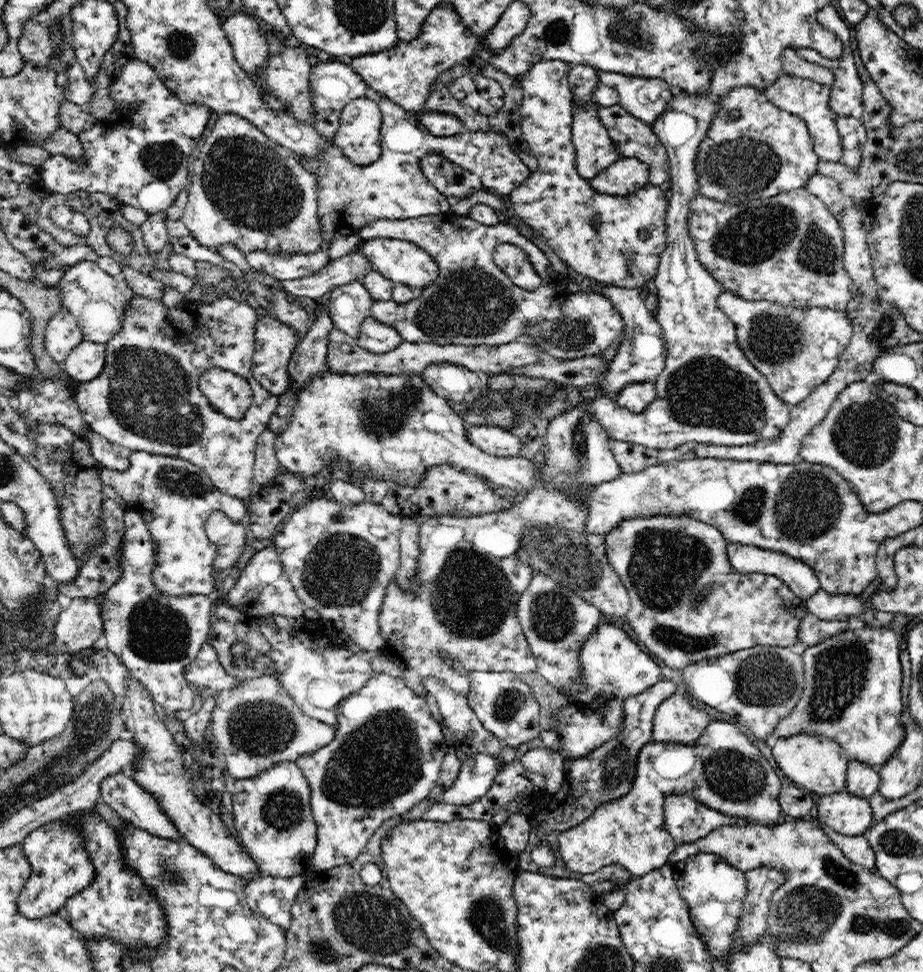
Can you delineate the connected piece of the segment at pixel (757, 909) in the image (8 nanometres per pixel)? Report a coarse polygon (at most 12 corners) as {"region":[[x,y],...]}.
{"region":[[746,872],[744,915],[732,952],[766,935],[769,905],[785,873]]}

